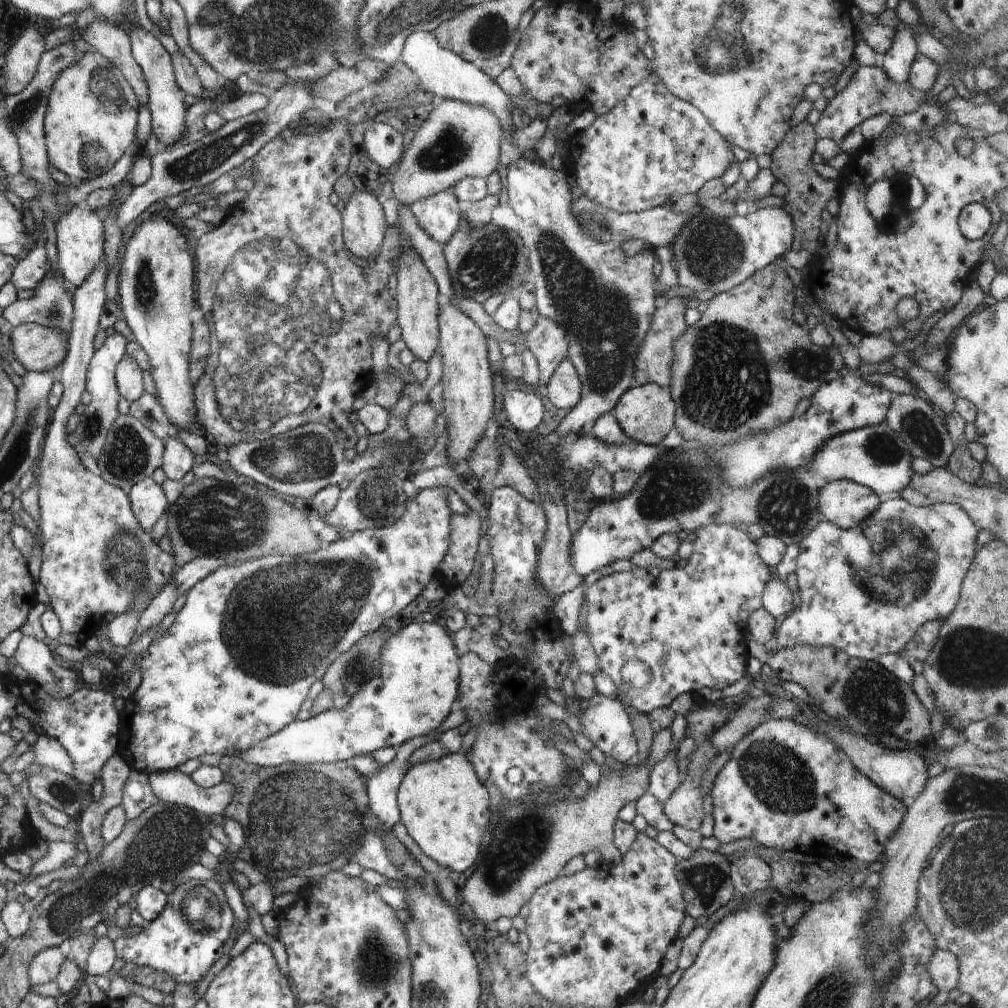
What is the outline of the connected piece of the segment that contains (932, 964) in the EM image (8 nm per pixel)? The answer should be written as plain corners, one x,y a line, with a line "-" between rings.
936,950
928,962
928,974
938,992
955,994
959,984
958,960
948,950

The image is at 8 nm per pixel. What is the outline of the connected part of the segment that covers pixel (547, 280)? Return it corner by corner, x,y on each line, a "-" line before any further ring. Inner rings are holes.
522,156
508,166
505,191
515,214
522,218
519,236
529,251
529,273
534,283
536,310
540,316
554,320
556,326
566,330
568,358
581,383
580,402
570,409
564,420
553,433
554,437
578,434
593,436
592,426
600,416
605,416
617,406
622,394
633,385
634,362
642,342
652,326
656,312
653,265
657,259
654,251
646,246
640,254
626,256
621,246
612,242
598,242
578,224
570,206
573,198
564,170
554,170
548,163
529,156

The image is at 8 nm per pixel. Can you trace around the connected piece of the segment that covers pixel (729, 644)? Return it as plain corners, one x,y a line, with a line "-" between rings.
708,524
704,528
696,528
691,535
694,550
688,558
688,564
682,568
670,568
670,570
658,569
657,567
639,568
633,567
626,572
613,572
611,575
602,576
592,586
586,588
584,602
586,607
586,634
594,648
596,657
598,658
598,667
604,674
608,674
617,687
618,697
626,698
625,706
632,706
636,712
649,715
652,710
658,708
668,708
672,701
681,694
690,693
695,697
699,697
699,693
703,688
716,688
723,690
733,685
736,681
744,677
748,671
754,667
750,661
749,646
745,639
744,633
738,629
739,611
754,612
762,607
762,596
766,588
766,584
771,580
773,571
760,559
758,555
757,544
749,538
744,526
734,526
728,524

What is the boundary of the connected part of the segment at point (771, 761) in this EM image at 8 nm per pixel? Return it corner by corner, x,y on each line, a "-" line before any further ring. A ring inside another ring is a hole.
786,719
786,720
768,720
766,723
760,724
757,728
754,728
752,732
745,735
740,742
738,742
732,752
730,752
730,760
728,764
720,770
715,782
714,788
712,788
712,802
714,806
713,816
714,816
714,835
713,837
721,842
721,844
727,844
734,842
734,840
740,840
740,838
750,838
754,842
758,842
763,847
774,848
778,851
790,852
792,856
802,856
809,855
810,857
815,857
816,859
821,858
856,858
856,860
864,862
866,864
874,863
880,859
881,854
884,851
884,844
886,840
898,830
902,818
904,818
904,812
906,807
898,798
888,794
882,790
882,787
876,786
874,782
871,782
864,776
860,774
850,758
846,758
846,754
836,748
836,744
826,738
824,734
818,734
806,726
800,726
798,721

